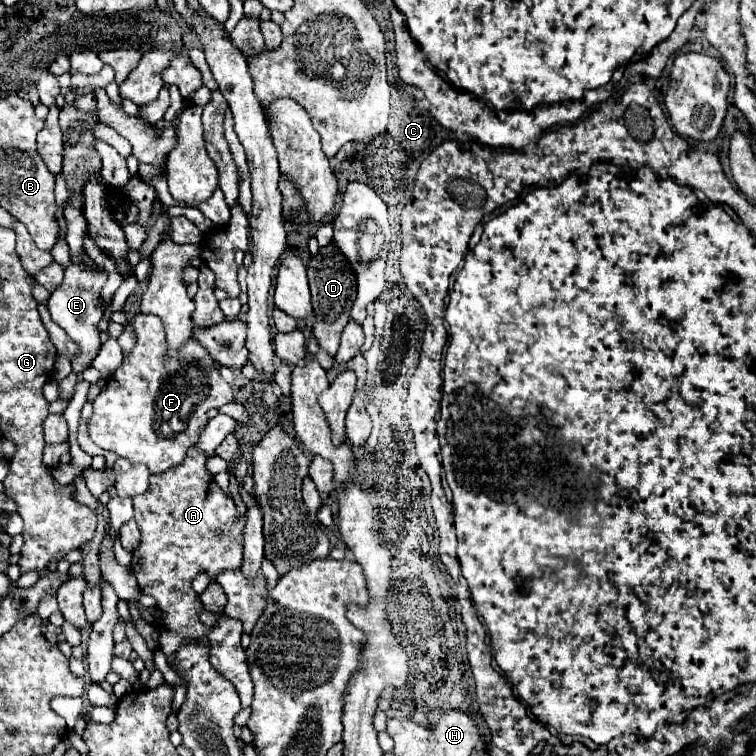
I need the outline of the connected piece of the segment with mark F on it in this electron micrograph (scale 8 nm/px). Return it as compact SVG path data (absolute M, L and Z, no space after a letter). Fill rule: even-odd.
M137 315L129 323L137 331L137 345L129 355L125 355L121 367L109 377L105 391L93 401L89 437L101 449L113 451L119 457L129 459L133 465L143 463L151 473L163 473L185 459L187 449L197 443L197 435L207 423L207 411L231 403L233 391L227 381L221 379L217 363L205 353L201 345L197 345L197 341L191 339L177 357L165 357L165 333L161 321L155 315Z

